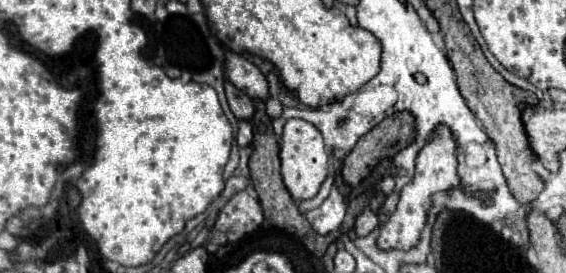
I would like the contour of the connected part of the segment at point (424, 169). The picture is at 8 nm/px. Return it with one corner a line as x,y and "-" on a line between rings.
439,125
429,141
423,145
415,159
415,177
411,183
407,183
399,193
397,209
389,215
389,219
379,227
377,247
383,251
389,249
403,249
409,251
419,243
421,231
427,225
427,215
431,209
431,197
437,191
451,191
455,187
463,187
459,175
457,175
457,141
451,135
451,129
447,125

